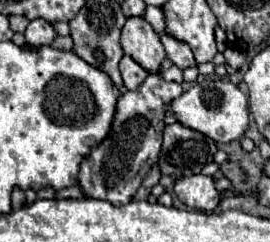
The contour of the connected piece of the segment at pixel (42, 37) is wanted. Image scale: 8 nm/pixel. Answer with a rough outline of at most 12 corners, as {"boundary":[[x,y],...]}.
{"boundary":[[43,18],[29,22],[25,40],[31,46],[51,44],[55,30]]}

